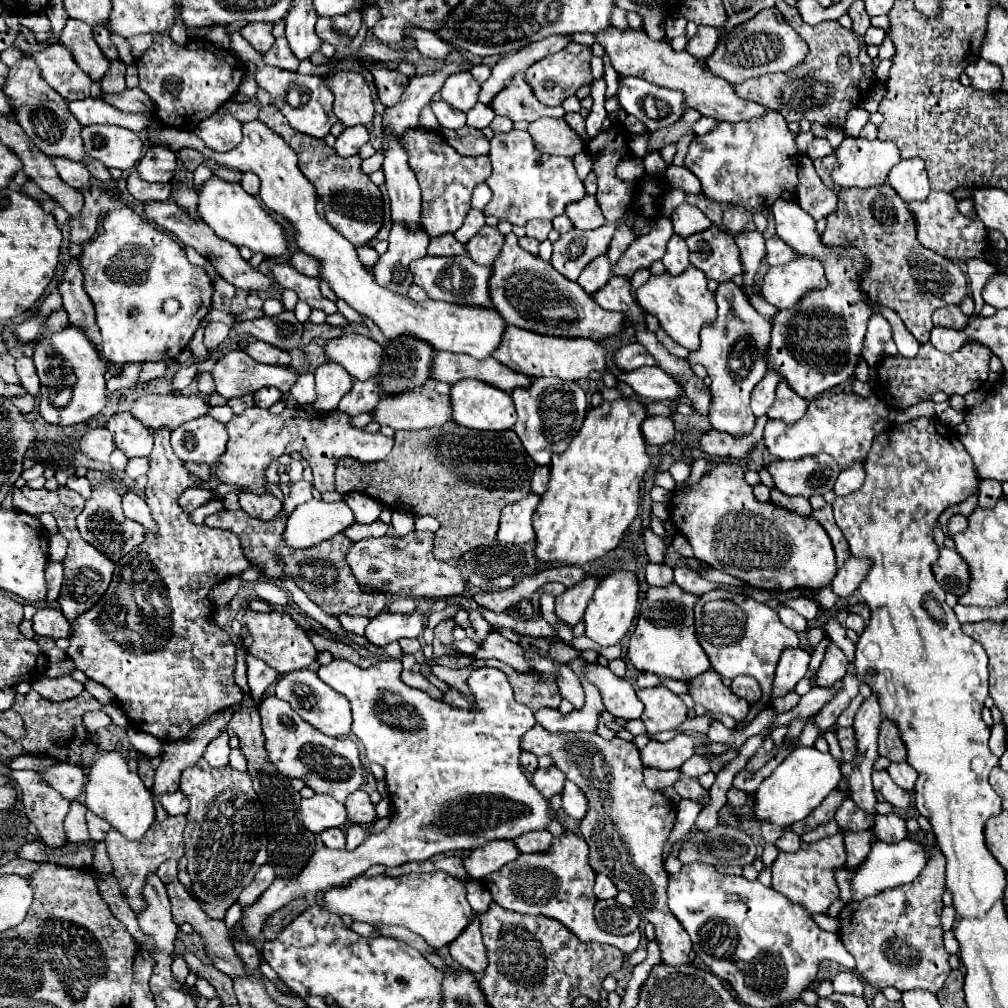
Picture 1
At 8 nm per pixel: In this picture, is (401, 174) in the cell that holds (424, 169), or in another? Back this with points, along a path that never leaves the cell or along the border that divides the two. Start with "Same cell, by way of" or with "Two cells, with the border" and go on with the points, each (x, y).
Two cells, with the border (399, 139), (400, 144), (403, 145), (404, 150), (408, 155), (408, 166), (416, 175), (421, 190), (421, 229)

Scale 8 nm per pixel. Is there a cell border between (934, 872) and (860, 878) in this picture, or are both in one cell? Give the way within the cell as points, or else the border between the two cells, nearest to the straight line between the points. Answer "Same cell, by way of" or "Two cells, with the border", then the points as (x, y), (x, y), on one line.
Two cells, with the border (846, 904), (861, 902), (870, 896), (883, 892), (886, 888), (911, 884), (930, 861), (930, 850), (938, 848)

